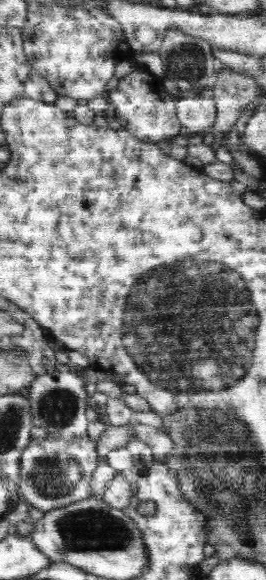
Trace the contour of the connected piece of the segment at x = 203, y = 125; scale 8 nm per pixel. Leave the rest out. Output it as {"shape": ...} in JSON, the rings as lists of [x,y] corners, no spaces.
{"shape":[[[211,94],[180,97],[176,107],[181,133],[203,134],[216,120],[216,104]]]}

